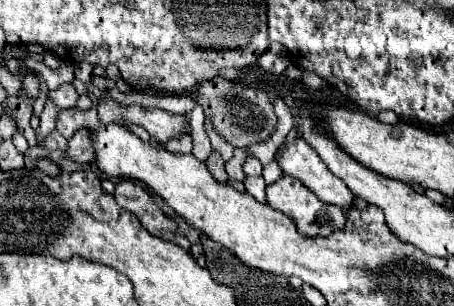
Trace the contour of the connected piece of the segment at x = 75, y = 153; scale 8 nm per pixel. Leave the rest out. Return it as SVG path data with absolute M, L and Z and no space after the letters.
M75 133L69 139L67 155L79 163L93 163L95 161L95 149L91 149L91 133Z

